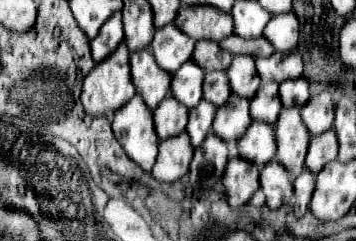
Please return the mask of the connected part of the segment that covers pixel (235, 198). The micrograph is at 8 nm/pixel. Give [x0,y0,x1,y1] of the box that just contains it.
[223,158,259,208]

